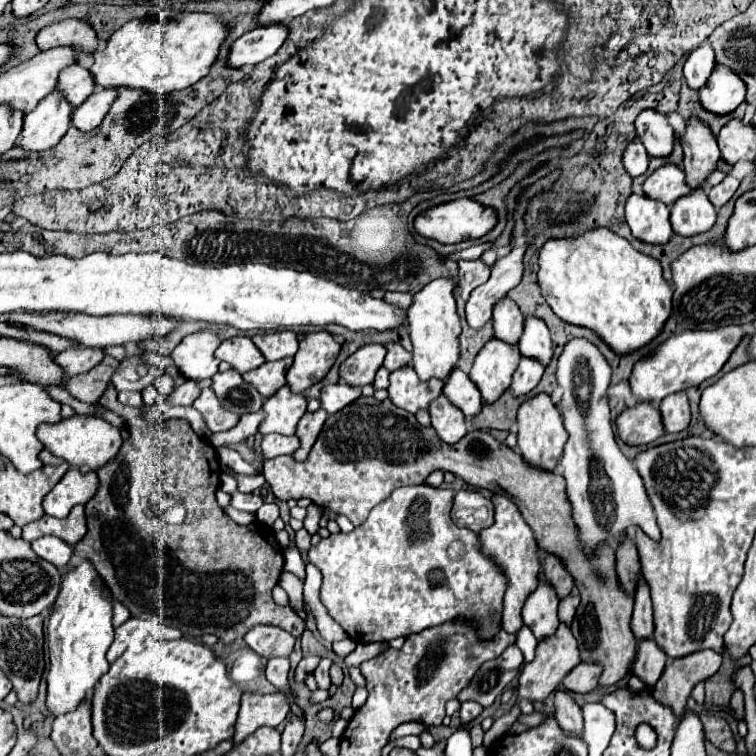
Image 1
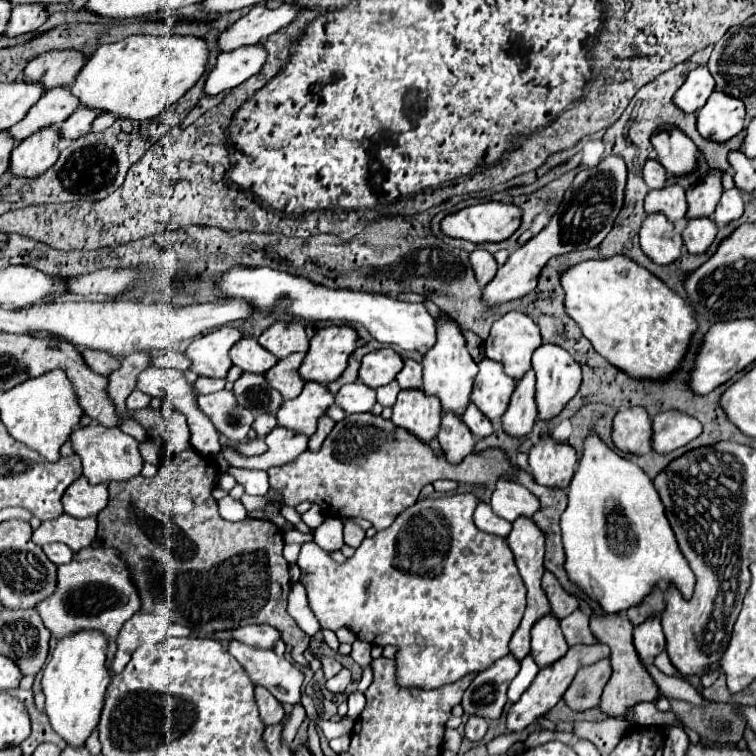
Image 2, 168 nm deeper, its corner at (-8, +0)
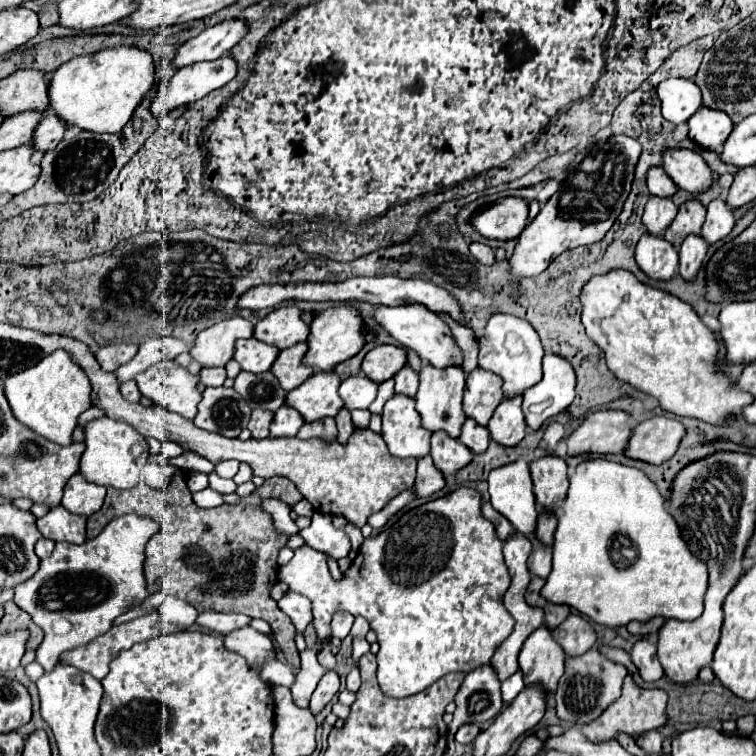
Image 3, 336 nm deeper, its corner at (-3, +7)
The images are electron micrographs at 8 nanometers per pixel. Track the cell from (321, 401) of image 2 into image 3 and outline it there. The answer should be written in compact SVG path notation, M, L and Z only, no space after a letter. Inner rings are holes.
M315 372L287 394L285 406L295 408L305 422L335 416L343 408L343 400L337 394L339 384L341 380L335 372Z

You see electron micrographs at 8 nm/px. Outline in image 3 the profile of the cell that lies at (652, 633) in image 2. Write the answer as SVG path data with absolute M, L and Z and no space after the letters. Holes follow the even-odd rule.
M639 638L631 648L631 660L639 668L643 680L653 682L663 676L663 668L657 660L657 646L645 638Z

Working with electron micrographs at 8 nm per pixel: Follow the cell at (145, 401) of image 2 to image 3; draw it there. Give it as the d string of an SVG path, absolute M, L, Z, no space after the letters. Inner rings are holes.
M129 380L129 382L121 384L121 394L123 394L123 398L129 400L129 402L139 402L139 398L141 398L141 392L139 392L135 380Z

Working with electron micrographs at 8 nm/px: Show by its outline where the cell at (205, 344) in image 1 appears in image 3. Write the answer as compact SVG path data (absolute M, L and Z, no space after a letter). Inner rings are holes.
M239 316L227 318L201 330L189 354L201 366L225 366L233 358L233 344L237 338L253 336L253 324Z

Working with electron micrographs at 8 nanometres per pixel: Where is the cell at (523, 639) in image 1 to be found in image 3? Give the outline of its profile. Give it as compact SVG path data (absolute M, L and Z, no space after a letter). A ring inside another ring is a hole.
M517 670L513 676L509 676L505 682L501 683L501 694L505 704L509 704L521 690L525 688L523 684L523 672Z

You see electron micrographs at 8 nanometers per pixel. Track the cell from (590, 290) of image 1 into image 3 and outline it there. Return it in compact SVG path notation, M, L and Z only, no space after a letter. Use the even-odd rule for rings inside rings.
M617 268L607 274L591 276L581 288L581 322L587 330L587 336L605 352L609 370L629 386L641 390L659 400L661 408L677 416L693 416L703 422L721 424L731 414L739 414L743 404L751 402L747 392L741 392L737 386L731 386L729 378L717 370L717 340L715 334L701 322L691 304L679 300L677 296L643 284L633 276L633 272Z

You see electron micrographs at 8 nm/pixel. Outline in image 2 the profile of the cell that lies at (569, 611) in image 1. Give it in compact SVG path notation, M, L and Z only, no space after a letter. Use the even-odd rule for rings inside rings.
M576 609L572 615L568 615L566 619L560 621L560 627L562 627L562 633L568 641L568 645L594 645L598 643L598 639L592 635L590 627L588 627L588 617Z

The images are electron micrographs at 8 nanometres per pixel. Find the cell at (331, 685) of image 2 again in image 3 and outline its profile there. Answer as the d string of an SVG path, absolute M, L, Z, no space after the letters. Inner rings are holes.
M335 670L325 672L323 678L319 680L313 696L311 696L311 704L309 704L311 712L317 714L323 706L327 706L327 702L333 698L333 694L335 694L337 690L339 690L339 676L337 676L337 672L335 672Z

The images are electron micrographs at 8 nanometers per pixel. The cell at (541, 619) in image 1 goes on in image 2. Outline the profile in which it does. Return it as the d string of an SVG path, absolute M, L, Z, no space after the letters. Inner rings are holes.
M550 613L542 617L532 627L532 649L530 655L538 669L544 669L546 665L556 663L562 655L566 655L568 645L560 629L560 621Z

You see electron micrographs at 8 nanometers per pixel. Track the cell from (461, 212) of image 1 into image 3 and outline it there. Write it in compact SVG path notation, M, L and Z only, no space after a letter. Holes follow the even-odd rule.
M499 198L491 206L471 216L471 226L485 238L511 240L521 234L527 222L529 208L523 198Z

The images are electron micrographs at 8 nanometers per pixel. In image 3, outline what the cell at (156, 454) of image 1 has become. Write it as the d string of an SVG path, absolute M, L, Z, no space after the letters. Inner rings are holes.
M185 472L175 474L165 490L151 488L145 482L139 482L137 486L133 486L129 490L107 488L105 504L101 506L99 512L95 512L95 514L91 514L87 518L87 538L95 538L109 524L109 518L113 518L113 516L139 514L139 516L149 516L149 518L157 520L161 524L159 534L151 536L151 540L145 546L145 576L147 576L147 582L149 582L149 590L155 592L155 584L157 584L157 590L171 590L173 588L173 596L187 600L191 606L195 606L197 612L205 612L205 610L213 610L213 612L239 612L239 614L247 614L251 618L261 618L261 620L269 622L283 656L287 658L287 662L291 666L299 668L301 658L299 658L299 650L295 646L293 622L289 620L289 616L285 616L281 612L281 608L277 606L277 600L271 598L271 588L279 580L277 578L277 570L275 570L275 568L279 568L277 566L277 554L285 546L287 536L277 532L275 526L273 526L271 516L265 510L261 510L259 502L263 498L279 498L279 500L283 500L283 502L287 502L287 504L293 507L294 504L302 499L302 495L290 480L269 478L249 498L240 500L239 505L223 504L223 506L207 510L207 508L199 508L193 502L191 490L187 488ZM235 554L237 554L237 564L227 564L227 562L223 564L223 560L231 560L231 556L235 556Z

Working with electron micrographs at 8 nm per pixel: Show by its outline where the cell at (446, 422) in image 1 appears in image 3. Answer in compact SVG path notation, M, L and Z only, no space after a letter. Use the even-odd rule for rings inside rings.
M433 432L431 436L431 456L435 466L445 474L453 474L459 468L467 466L473 458L473 452L461 444L459 438L451 438L447 432Z

